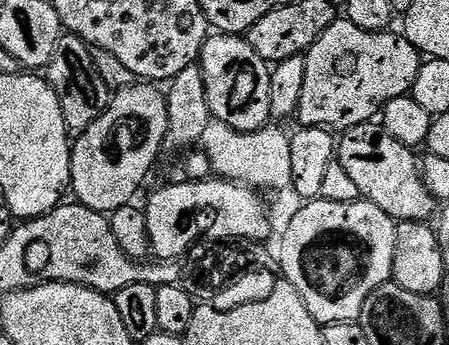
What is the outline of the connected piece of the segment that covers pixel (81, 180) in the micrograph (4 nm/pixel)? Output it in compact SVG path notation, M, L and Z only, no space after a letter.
M135 83L116 92L103 115L72 146L70 188L80 204L111 215L130 204L168 140L165 93L151 83Z

